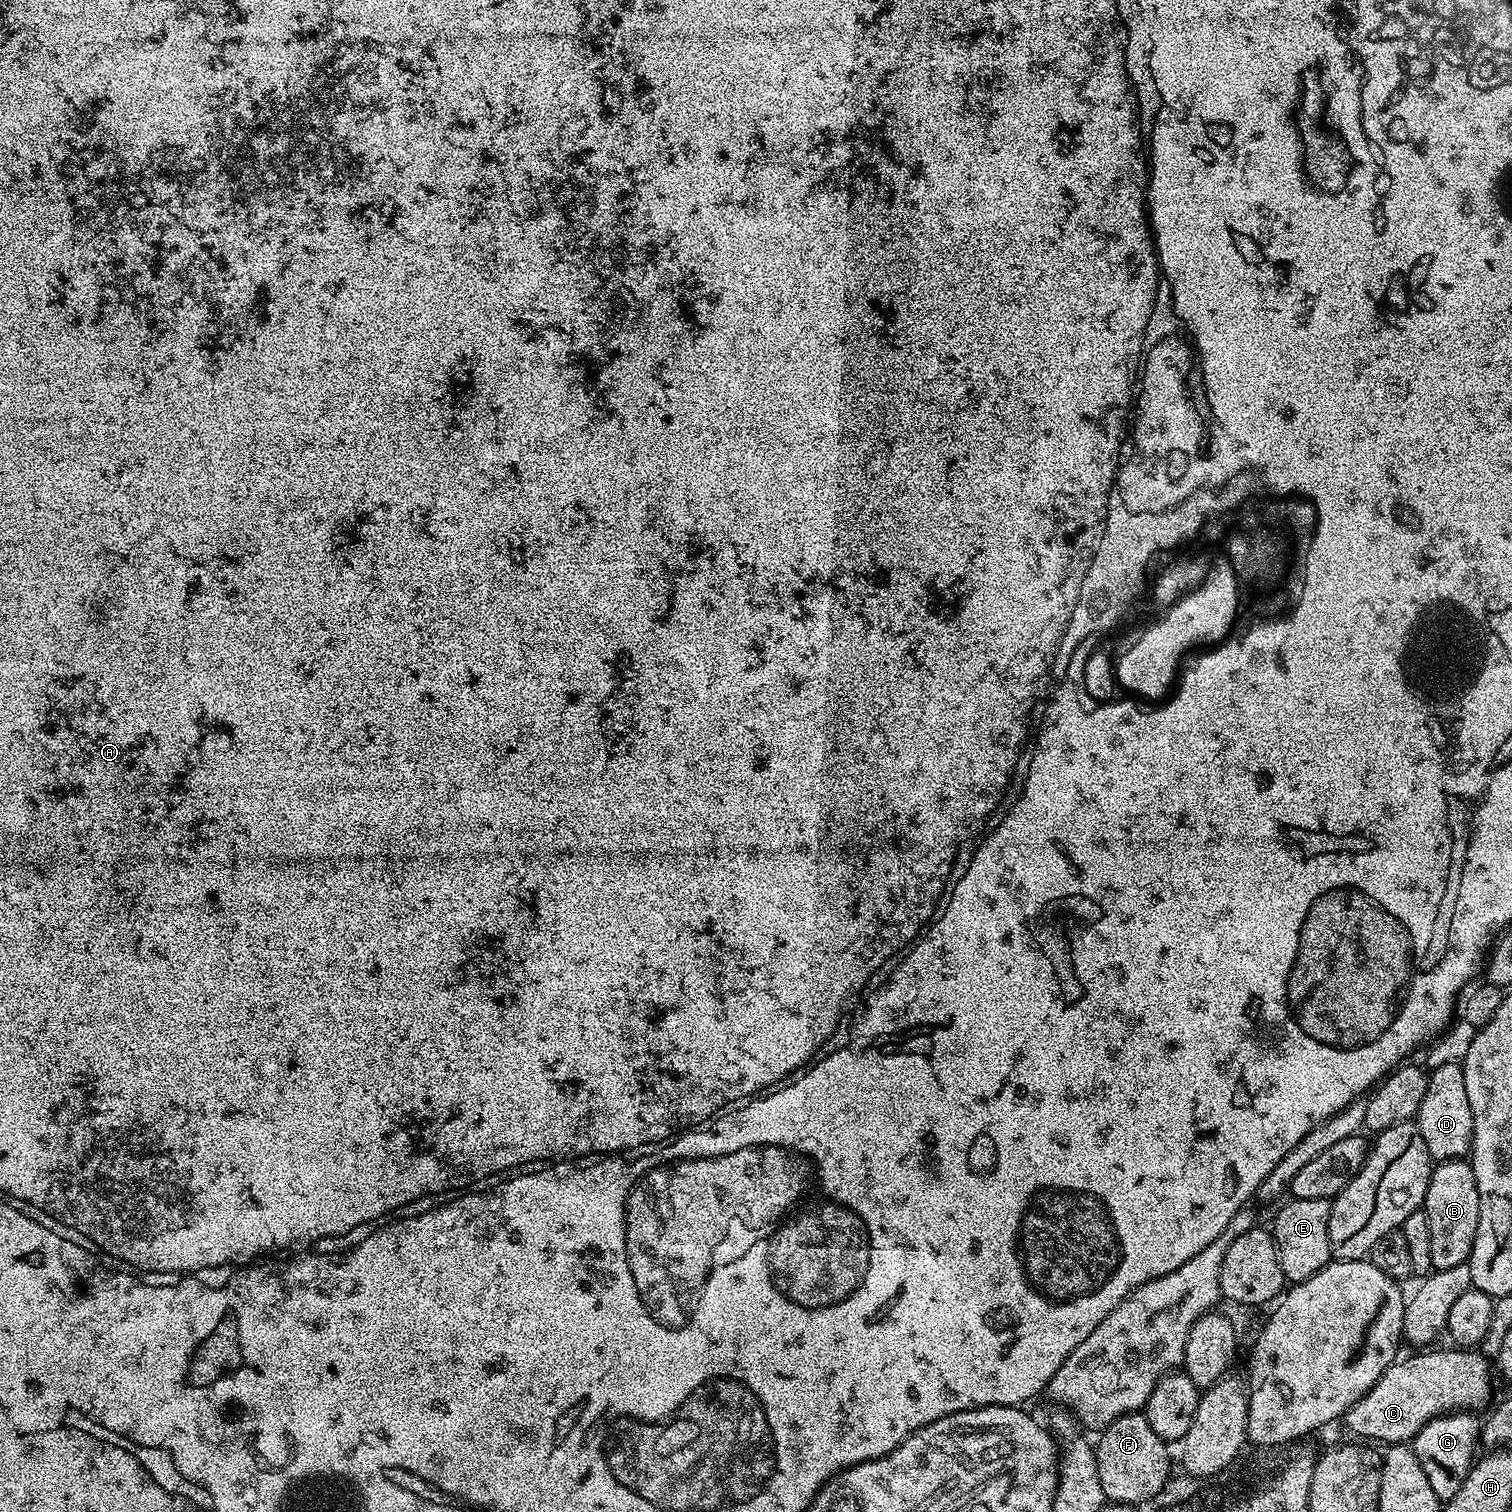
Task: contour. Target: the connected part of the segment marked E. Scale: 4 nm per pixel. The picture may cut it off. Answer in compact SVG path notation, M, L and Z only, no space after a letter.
M1302 1198L1301 1200L1289 1199L1288 1204L1281 1203L1280 1209L1276 1212L1276 1221L1270 1224L1272 1237L1276 1239L1276 1249L1278 1250L1278 1262L1282 1262L1282 1274L1289 1285L1302 1282L1318 1270L1322 1270L1333 1259L1330 1250L1330 1214L1332 1213L1332 1201L1322 1198Z

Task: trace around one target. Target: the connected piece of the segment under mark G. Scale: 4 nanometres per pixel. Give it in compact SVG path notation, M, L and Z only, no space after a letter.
M1471 1411L1449 1412L1446 1416L1426 1422L1426 1426L1422 1426L1422 1430L1418 1430L1416 1437L1410 1441L1413 1454L1418 1458L1430 1487L1441 1502L1454 1498L1462 1482L1466 1482L1466 1474L1474 1463L1472 1454L1478 1449L1481 1423L1481 1417Z

